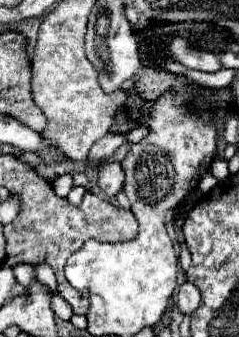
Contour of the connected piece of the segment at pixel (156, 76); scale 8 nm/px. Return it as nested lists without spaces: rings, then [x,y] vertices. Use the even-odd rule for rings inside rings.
[[[145,68],[145,72],[135,80],[135,90],[143,100],[155,100],[159,94],[167,92],[177,76],[165,70],[155,70],[155,68]]]

